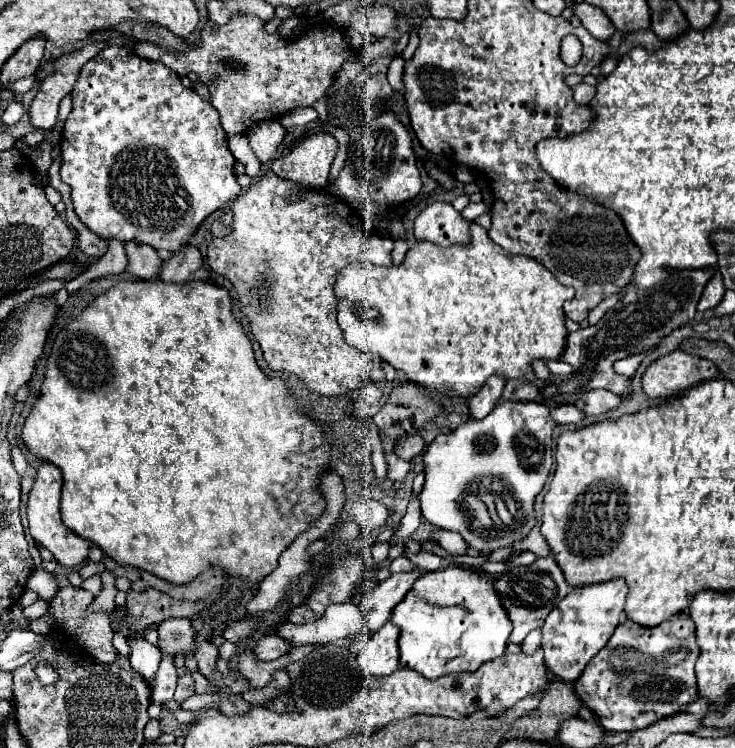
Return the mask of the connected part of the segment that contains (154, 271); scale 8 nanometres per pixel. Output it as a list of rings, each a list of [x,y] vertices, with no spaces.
[[[126,242],[126,254],[128,254],[128,272],[144,280],[158,278],[162,260],[152,246],[138,244],[138,242]]]

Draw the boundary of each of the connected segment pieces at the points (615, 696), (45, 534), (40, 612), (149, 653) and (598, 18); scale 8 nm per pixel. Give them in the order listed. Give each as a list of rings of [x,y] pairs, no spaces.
[[[602,648],[588,664],[584,676],[574,684],[580,700],[598,716],[598,722],[608,732],[626,732],[636,730],[656,720],[658,712],[654,706],[658,704],[676,704],[686,706],[698,698],[696,692],[696,676],[694,664],[698,656],[688,656],[688,660],[676,660],[676,664],[668,664],[668,660],[652,660],[652,656],[644,656],[632,672],[624,672],[628,668],[628,656],[636,656],[636,652],[612,652],[612,648]]]
[[[44,462],[38,468],[38,476],[36,476],[36,482],[34,482],[30,498],[28,498],[28,524],[30,524],[32,538],[38,544],[42,544],[44,548],[48,548],[60,564],[72,568],[72,566],[82,564],[88,558],[90,542],[80,538],[78,534],[74,534],[70,528],[64,526],[64,522],[60,518],[60,494],[62,494],[62,472],[58,466]]]
[[[43,599],[37,600],[31,606],[23,608],[23,613],[25,617],[32,622],[40,617],[42,617],[48,611],[48,602]]]
[[[132,636],[128,638],[128,644],[130,644],[130,664],[132,668],[144,676],[146,680],[154,678],[156,670],[158,670],[158,664],[160,664],[160,650],[156,646],[152,646],[150,642],[146,642],[146,638],[138,636],[138,640]]]
[[[576,2],[574,4],[574,14],[582,20],[582,26],[588,28],[588,32],[602,42],[608,42],[612,38],[612,34],[616,32],[614,26],[610,24],[608,16],[604,16],[604,12],[600,12],[600,8],[590,8],[590,4],[584,2]]]

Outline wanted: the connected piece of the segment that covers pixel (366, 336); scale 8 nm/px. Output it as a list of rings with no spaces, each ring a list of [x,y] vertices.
[[[478,224],[472,226],[472,242],[468,246],[448,246],[448,248],[440,248],[436,244],[428,244],[428,242],[412,242],[406,260],[400,266],[388,266],[388,268],[380,268],[380,266],[372,266],[368,262],[360,262],[360,264],[352,264],[350,268],[344,268],[338,276],[336,282],[336,298],[338,298],[338,324],[344,332],[344,338],[348,344],[354,344],[360,350],[370,350],[374,354],[378,354],[384,362],[388,362],[390,366],[394,366],[396,370],[400,370],[404,374],[404,378],[408,382],[420,384],[424,388],[428,388],[430,392],[436,394],[444,394],[450,398],[470,398],[474,396],[490,376],[502,376],[506,380],[526,380],[532,382],[536,380],[534,376],[534,368],[532,368],[532,360],[558,360],[566,348],[566,316],[562,310],[562,304],[570,298],[574,298],[574,290],[568,286],[562,286],[542,264],[536,264],[536,260],[526,258],[526,256],[514,256],[510,252],[504,252],[498,244],[492,244],[492,240],[488,238],[488,232],[484,228],[480,228]]]

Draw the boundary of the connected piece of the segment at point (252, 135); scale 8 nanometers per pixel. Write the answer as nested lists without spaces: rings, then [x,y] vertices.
[[[276,120],[256,122],[246,132],[252,150],[254,150],[256,158],[262,164],[266,164],[268,160],[274,158],[278,144],[284,140],[284,134],[286,134],[286,128],[280,122],[276,122]]]

